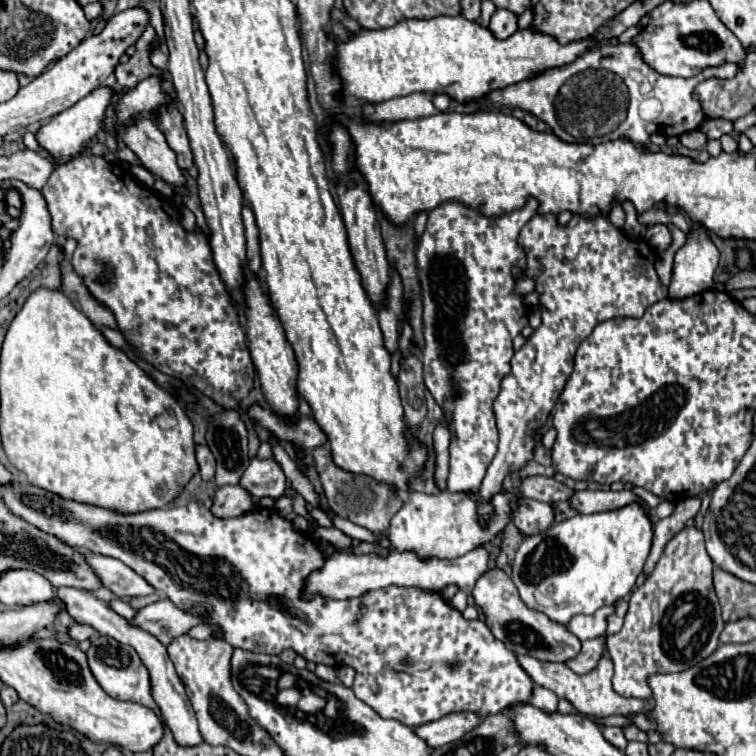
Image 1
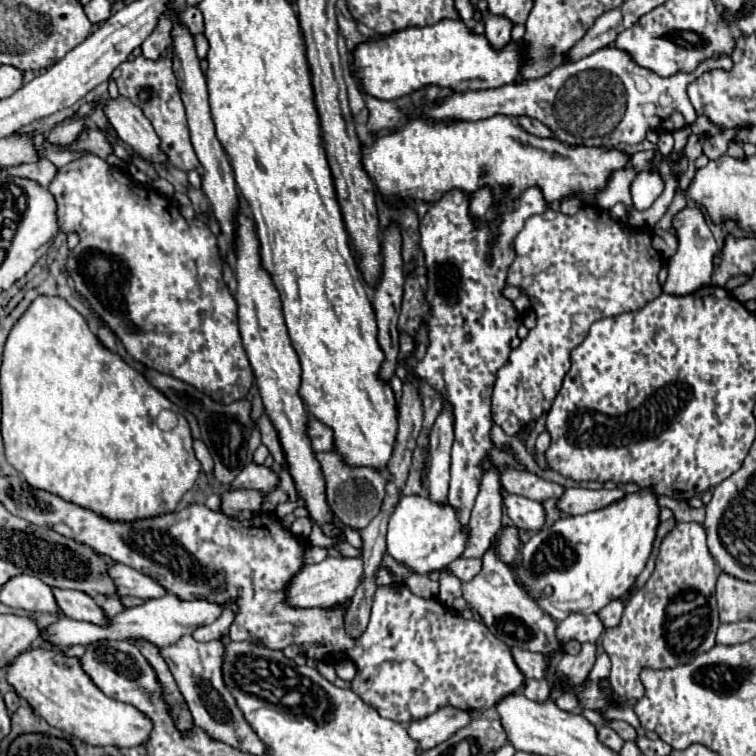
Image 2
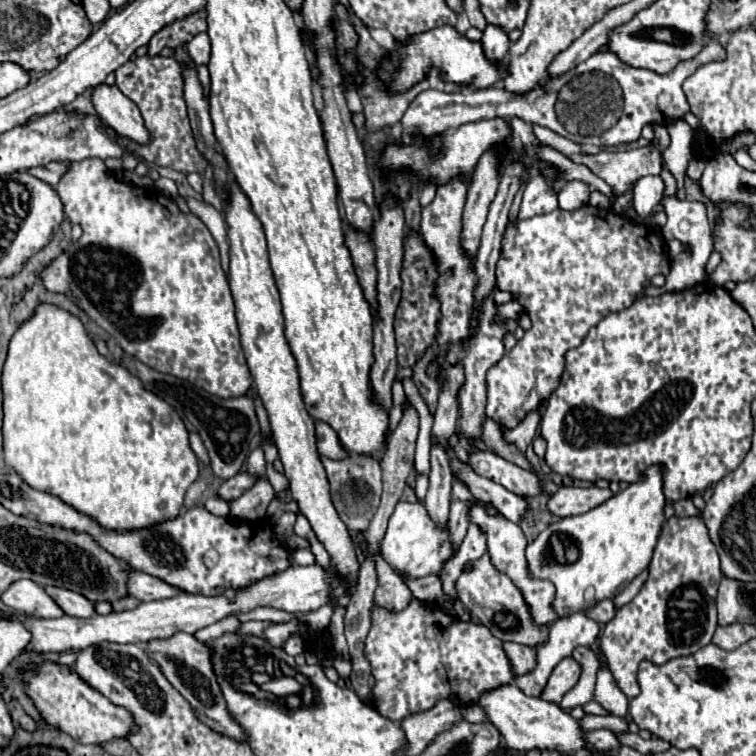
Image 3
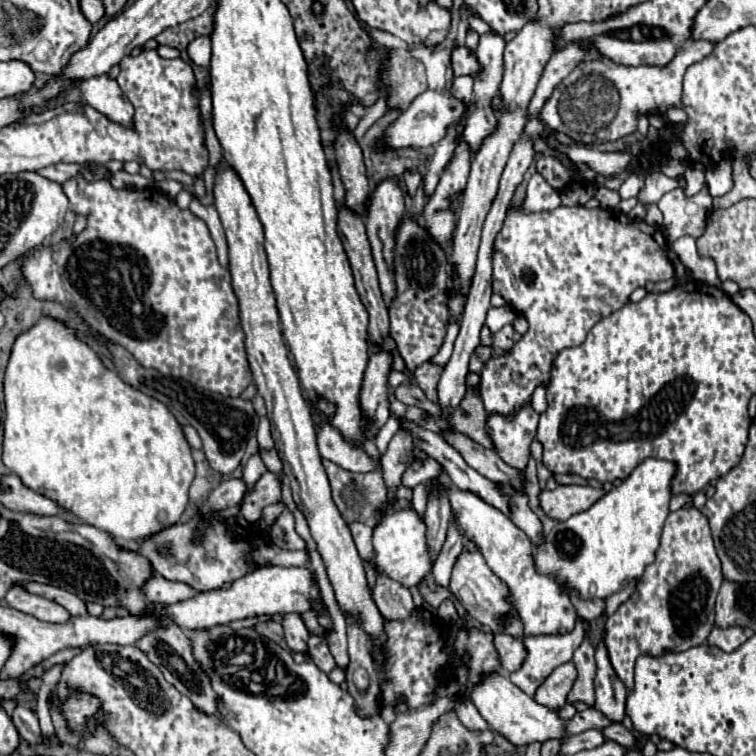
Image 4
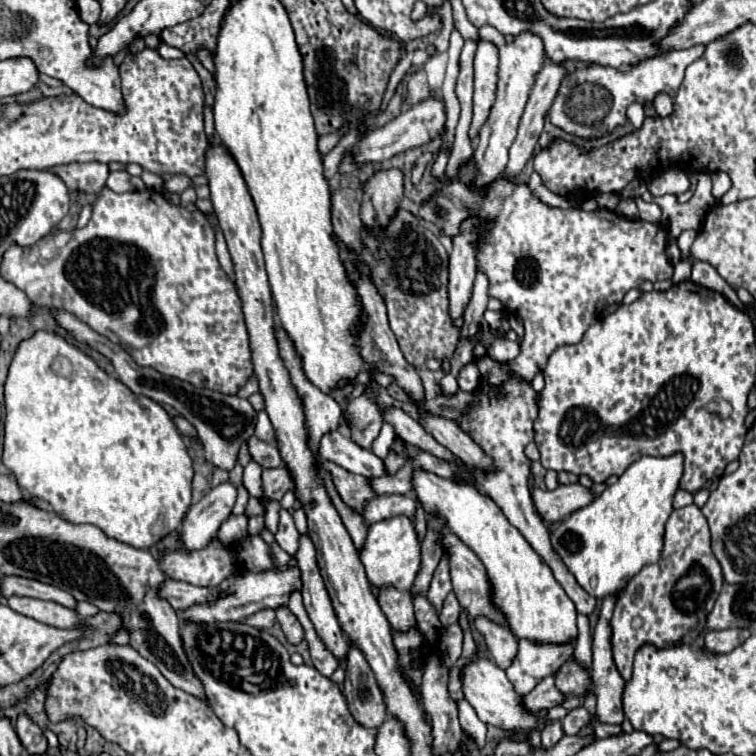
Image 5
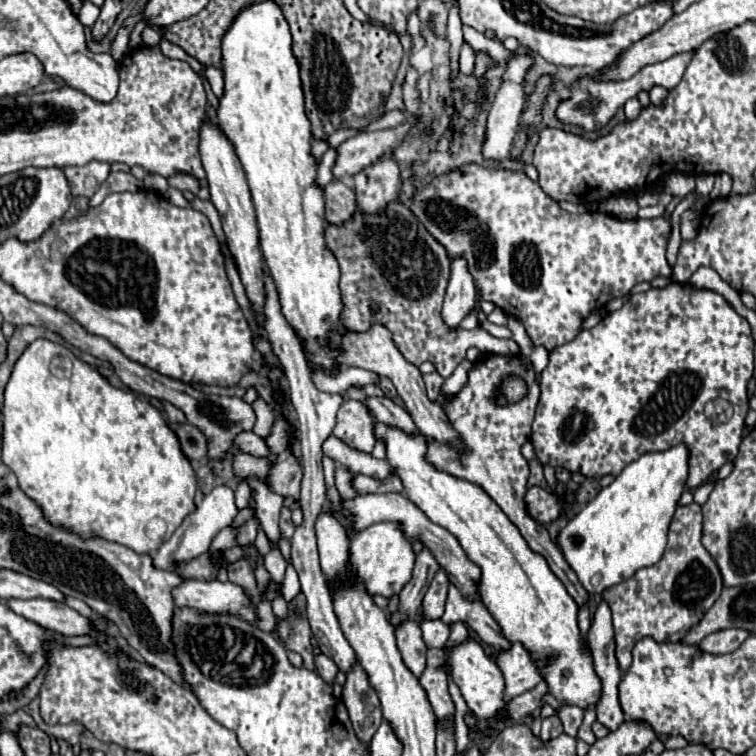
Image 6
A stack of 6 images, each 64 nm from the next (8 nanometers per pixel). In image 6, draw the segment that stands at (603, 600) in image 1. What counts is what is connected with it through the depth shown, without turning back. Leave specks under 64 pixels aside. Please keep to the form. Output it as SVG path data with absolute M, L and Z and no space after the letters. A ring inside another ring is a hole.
M678 444L664 452L642 454L616 480L602 488L560 532L558 544L580 584L590 594L624 582L636 570L654 566L666 548L666 534L688 480L688 450Z

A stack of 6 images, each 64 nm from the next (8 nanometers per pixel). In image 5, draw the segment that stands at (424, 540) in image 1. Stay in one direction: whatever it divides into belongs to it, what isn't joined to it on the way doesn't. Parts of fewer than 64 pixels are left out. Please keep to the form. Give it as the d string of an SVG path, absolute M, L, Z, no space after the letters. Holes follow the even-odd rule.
M388 518L382 522L374 522L368 526L364 546L360 548L360 562L364 564L368 582L374 588L396 588L396 590L410 590L420 568L420 542L416 538L414 524L404 518Z

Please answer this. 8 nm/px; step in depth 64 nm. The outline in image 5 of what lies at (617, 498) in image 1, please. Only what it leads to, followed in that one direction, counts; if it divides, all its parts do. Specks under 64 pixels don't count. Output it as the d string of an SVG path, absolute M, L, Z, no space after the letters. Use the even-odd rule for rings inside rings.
M568 484L568 486L558 486L556 490L532 490L532 502L538 512L538 516L544 522L558 522L568 518L574 510L580 510L588 506L594 500L594 494L580 486L580 484Z

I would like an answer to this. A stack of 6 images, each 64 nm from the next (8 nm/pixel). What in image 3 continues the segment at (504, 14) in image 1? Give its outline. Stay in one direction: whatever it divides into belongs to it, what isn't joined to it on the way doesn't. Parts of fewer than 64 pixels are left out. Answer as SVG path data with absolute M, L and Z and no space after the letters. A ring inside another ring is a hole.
M488 24L480 42L482 42L482 50L486 50L486 58L490 58L490 62L506 62L510 40L498 26Z

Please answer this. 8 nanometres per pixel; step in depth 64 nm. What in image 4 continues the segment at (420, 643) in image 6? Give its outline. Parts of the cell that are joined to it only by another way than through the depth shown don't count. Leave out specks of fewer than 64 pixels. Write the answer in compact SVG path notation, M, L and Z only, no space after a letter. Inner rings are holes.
M376 574L376 586L372 590L372 598L386 620L408 618L414 610L410 590L394 580L386 580L382 574Z

